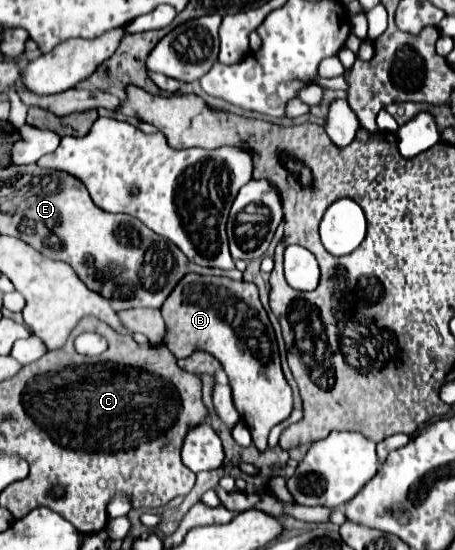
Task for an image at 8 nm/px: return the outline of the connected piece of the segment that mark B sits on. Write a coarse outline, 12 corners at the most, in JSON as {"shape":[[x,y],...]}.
{"shape":[[189,273],[161,307],[177,359],[207,351],[265,451],[293,411],[247,281]]}

